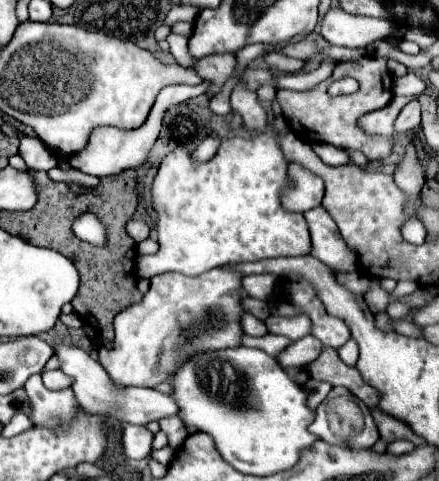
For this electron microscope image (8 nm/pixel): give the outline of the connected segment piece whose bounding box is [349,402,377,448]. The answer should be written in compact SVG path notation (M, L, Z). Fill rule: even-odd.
M361 402L361 410L365 414L365 428L363 428L363 434L359 434L355 440L351 440L351 448L371 448L375 442L377 442L377 426L373 422L373 416L371 416L371 410Z

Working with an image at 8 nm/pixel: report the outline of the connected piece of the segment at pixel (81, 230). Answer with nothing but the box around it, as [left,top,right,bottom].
[73,214,107,246]

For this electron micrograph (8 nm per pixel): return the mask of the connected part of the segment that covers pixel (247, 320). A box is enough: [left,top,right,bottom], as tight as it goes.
[243,312,267,336]

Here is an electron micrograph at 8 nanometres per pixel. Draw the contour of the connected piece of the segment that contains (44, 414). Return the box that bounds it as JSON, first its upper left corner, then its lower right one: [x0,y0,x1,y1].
[25,374,77,428]

